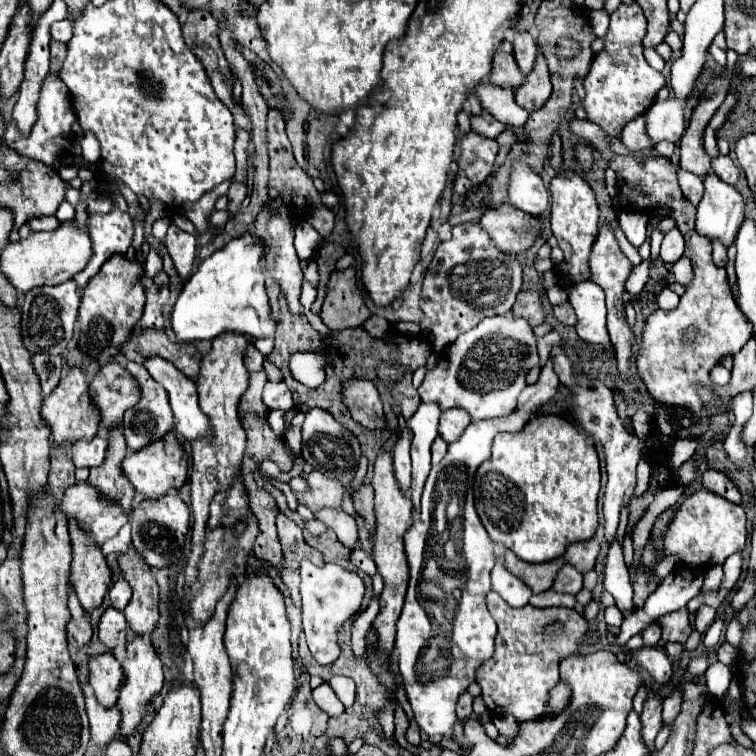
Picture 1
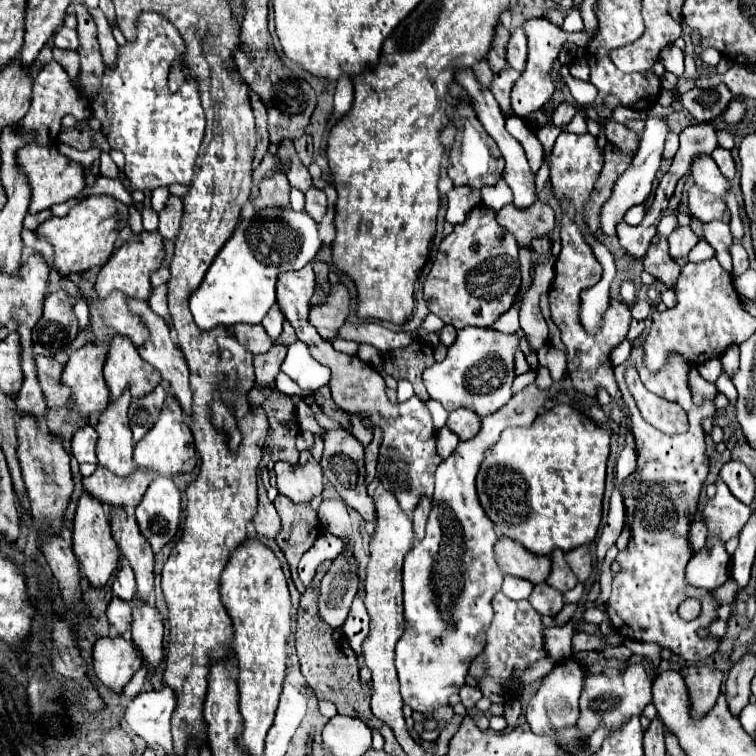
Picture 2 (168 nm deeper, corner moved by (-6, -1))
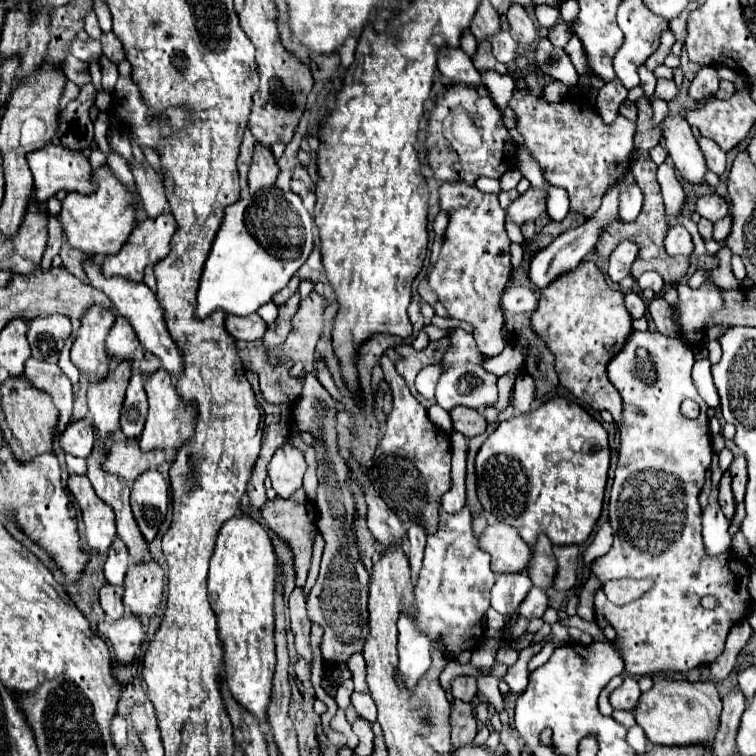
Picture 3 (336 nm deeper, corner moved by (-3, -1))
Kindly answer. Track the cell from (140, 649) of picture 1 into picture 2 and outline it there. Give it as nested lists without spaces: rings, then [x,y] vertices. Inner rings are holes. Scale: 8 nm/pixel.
[[[132,599],[132,641],[140,649],[146,669],[154,671],[164,657],[162,639],[164,639],[164,619],[152,603],[140,603]]]

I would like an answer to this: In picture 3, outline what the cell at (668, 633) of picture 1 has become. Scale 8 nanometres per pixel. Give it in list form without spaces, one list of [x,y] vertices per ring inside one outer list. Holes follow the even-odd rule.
[[[633,331],[629,335],[625,347],[609,363],[609,381],[617,387],[623,397],[623,424],[618,427],[618,431],[621,431],[621,459],[615,471],[609,503],[609,519],[615,531],[615,541],[609,553],[605,553],[591,565],[591,571],[597,573],[603,583],[625,577],[653,581],[653,587],[643,597],[627,605],[613,605],[611,601],[607,601],[603,591],[597,591],[595,595],[595,621],[603,627],[609,641],[621,649],[625,671],[631,675],[649,675],[655,671],[691,671],[693,667],[699,667],[703,663],[713,663],[723,653],[729,629],[741,617],[745,617],[749,603],[749,565],[741,559],[735,559],[731,553],[721,555],[721,559],[705,559],[703,551],[701,507],[697,497],[705,483],[705,473],[711,465],[713,451],[711,435],[707,429],[709,407],[699,397],[693,385],[693,363],[693,351],[689,351],[689,347],[685,347],[677,337],[639,331]],[[637,347],[645,347],[649,351],[649,363],[655,367],[653,383],[645,383],[639,377],[639,371],[643,369],[645,361],[635,355]],[[685,397],[691,397],[699,403],[700,414],[697,419],[683,417],[680,408]],[[705,595],[713,595],[717,599],[715,609],[701,607],[699,601]]]

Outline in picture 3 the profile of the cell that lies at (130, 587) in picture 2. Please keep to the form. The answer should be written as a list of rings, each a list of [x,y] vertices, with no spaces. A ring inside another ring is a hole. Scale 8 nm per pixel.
[[[117,539],[113,543],[113,547],[109,547],[107,555],[109,557],[105,563],[105,579],[111,585],[123,585],[125,573],[129,567],[129,553],[125,551],[125,543],[121,543],[121,539]]]

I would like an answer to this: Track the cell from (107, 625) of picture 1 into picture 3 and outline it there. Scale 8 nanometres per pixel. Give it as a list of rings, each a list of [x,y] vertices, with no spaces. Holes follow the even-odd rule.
[[[105,583],[99,591],[101,595],[101,607],[107,615],[109,621],[117,621],[125,615],[125,607],[123,607],[123,587],[113,587],[109,583]]]

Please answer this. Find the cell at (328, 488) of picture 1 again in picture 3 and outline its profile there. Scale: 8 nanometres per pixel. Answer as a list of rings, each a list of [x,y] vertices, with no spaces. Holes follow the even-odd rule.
[[[285,445],[273,455],[267,469],[277,495],[289,499],[297,489],[301,489],[301,481],[307,471],[307,461],[299,449]]]

